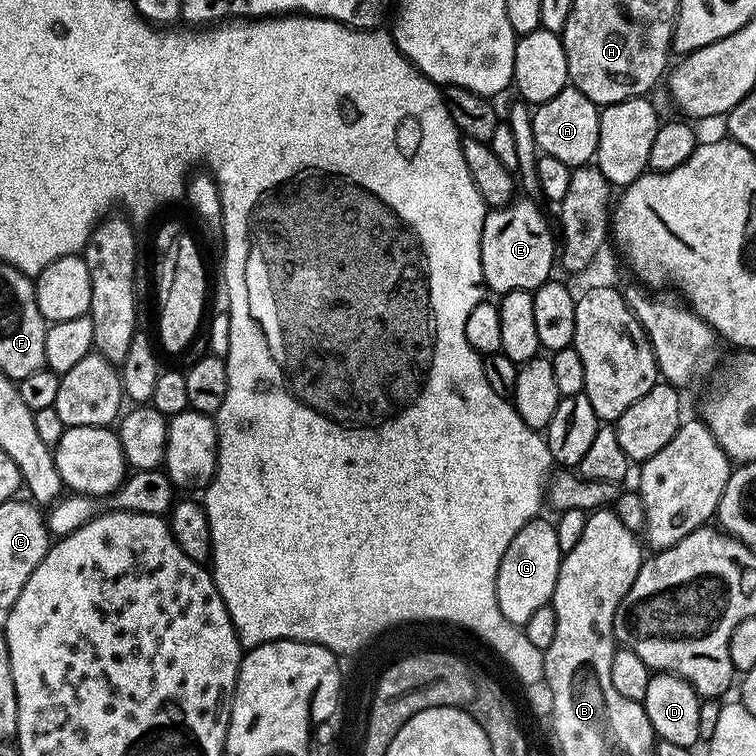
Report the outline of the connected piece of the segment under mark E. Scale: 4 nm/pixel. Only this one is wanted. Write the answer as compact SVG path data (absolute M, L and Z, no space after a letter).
M516 198L511 204L502 208L491 209L484 217L482 238L480 239L480 257L482 258L482 274L489 293L503 294L506 292L532 292L540 288L553 275L552 263L558 260L558 240L554 228L548 225L542 209L532 198Z

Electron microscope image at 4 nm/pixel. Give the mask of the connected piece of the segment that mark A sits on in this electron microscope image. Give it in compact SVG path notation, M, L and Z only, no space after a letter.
M574 87L562 89L544 104L535 105L532 113L534 142L543 155L566 162L568 168L583 168L598 150L600 108L582 90Z

